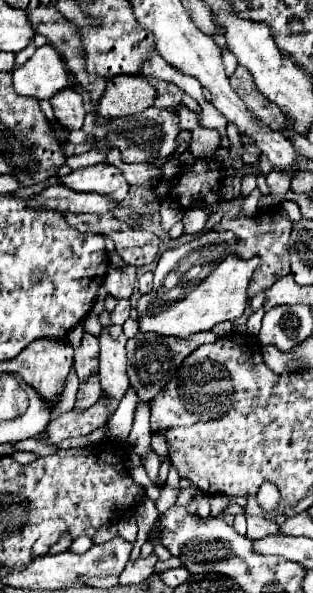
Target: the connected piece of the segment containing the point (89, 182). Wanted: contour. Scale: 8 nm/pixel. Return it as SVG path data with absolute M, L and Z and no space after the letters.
M96 164L72 170L66 178L60 178L60 182L74 192L96 192L114 200L116 204L122 202L128 194L126 178L118 168L110 164Z

